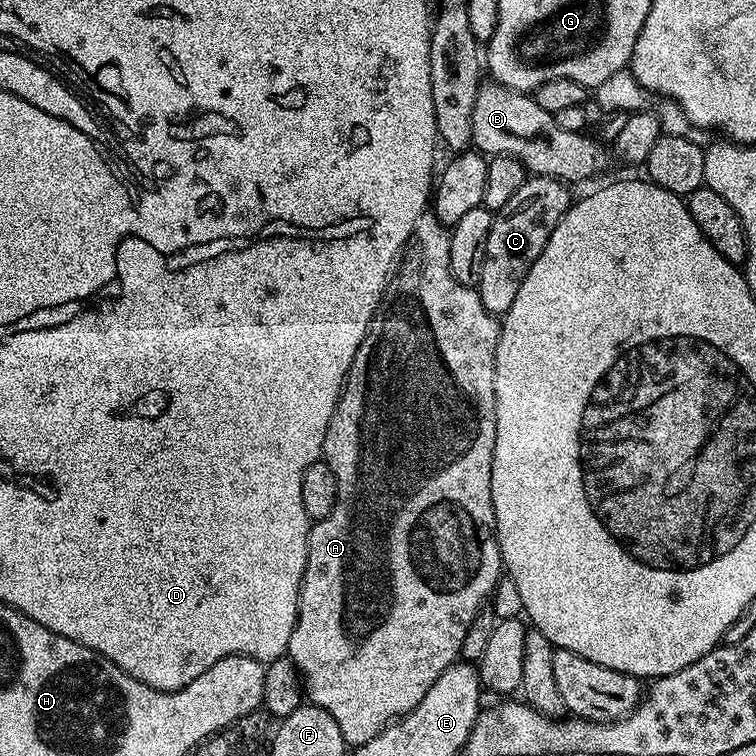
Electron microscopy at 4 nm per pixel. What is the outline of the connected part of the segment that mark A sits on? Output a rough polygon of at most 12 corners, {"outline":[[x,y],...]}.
{"outline":[[425,210],[350,366],[286,653],[370,742],[502,575],[501,321]]}

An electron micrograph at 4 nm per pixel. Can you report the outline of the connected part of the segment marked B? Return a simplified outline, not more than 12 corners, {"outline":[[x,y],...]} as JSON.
{"outline":[[481,83],[472,144],[575,186],[610,160],[531,95]]}

